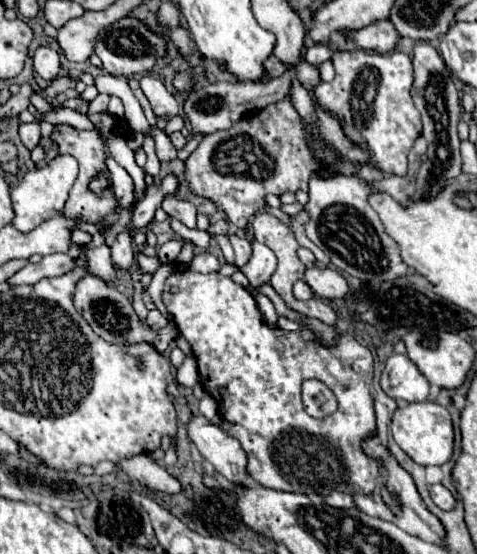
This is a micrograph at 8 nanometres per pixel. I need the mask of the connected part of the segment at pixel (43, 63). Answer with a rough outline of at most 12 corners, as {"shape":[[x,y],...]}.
{"shape":[[39,46],[33,66],[41,78],[53,80],[61,70],[59,54]]}

